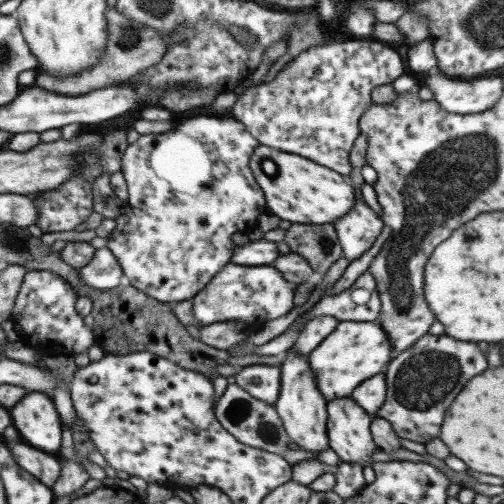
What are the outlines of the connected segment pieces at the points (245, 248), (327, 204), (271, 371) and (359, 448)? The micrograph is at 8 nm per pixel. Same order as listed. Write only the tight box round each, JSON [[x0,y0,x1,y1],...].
[[229,240,279,266],[248,145,354,224],[234,364,280,405],[326,397,378,466]]

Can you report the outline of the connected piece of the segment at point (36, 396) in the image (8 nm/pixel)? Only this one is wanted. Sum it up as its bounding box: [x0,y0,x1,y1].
[7,391,61,455]

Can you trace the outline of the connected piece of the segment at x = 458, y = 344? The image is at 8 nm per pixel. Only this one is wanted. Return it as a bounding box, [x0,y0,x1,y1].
[373,333,485,445]

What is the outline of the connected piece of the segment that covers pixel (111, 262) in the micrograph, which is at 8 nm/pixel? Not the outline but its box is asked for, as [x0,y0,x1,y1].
[78,247,124,290]

